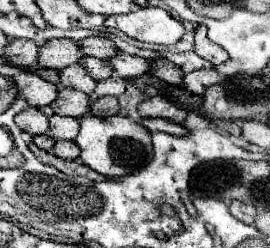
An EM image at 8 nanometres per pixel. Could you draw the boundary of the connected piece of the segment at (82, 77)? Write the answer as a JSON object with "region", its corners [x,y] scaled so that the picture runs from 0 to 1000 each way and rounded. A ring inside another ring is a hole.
{"region":[[[259,262],[259,270],[237,270],[222,286],[222,327],[237,351],[267,351],[267,359],[289,359],[289,367],[311,367],[326,383],[348,375],[348,351],[356,351],[356,327],[311,286],[304,262]]]}

